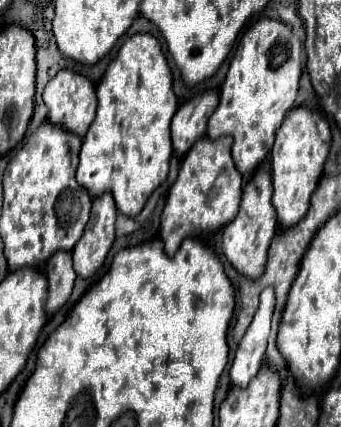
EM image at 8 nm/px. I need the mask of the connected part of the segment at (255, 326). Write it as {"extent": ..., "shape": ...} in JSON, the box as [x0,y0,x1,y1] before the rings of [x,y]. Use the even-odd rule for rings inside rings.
{"extent":[229,290,275,388],"shape":[[[263,290],[259,310],[255,312],[255,318],[253,318],[251,326],[247,328],[247,332],[237,348],[235,360],[231,364],[231,370],[229,370],[231,386],[241,386],[241,388],[247,386],[251,382],[251,378],[263,366],[263,356],[265,356],[267,338],[269,338],[269,330],[271,330],[273,308],[275,308],[273,290]]]}

